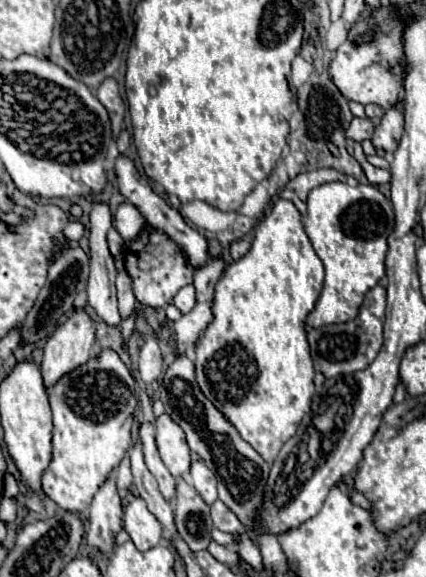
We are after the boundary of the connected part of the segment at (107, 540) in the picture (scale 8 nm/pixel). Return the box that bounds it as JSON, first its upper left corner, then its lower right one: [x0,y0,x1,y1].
[87,476,123,552]

